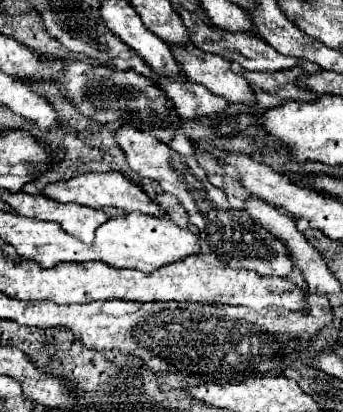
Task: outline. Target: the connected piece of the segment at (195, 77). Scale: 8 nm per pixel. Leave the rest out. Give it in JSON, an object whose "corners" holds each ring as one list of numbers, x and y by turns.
{"corners":[[191,44,175,46,173,54,191,82,203,84,207,90,229,102,239,102,245,106,257,104,251,86,243,76,231,70,229,60,217,54,207,54]]}

